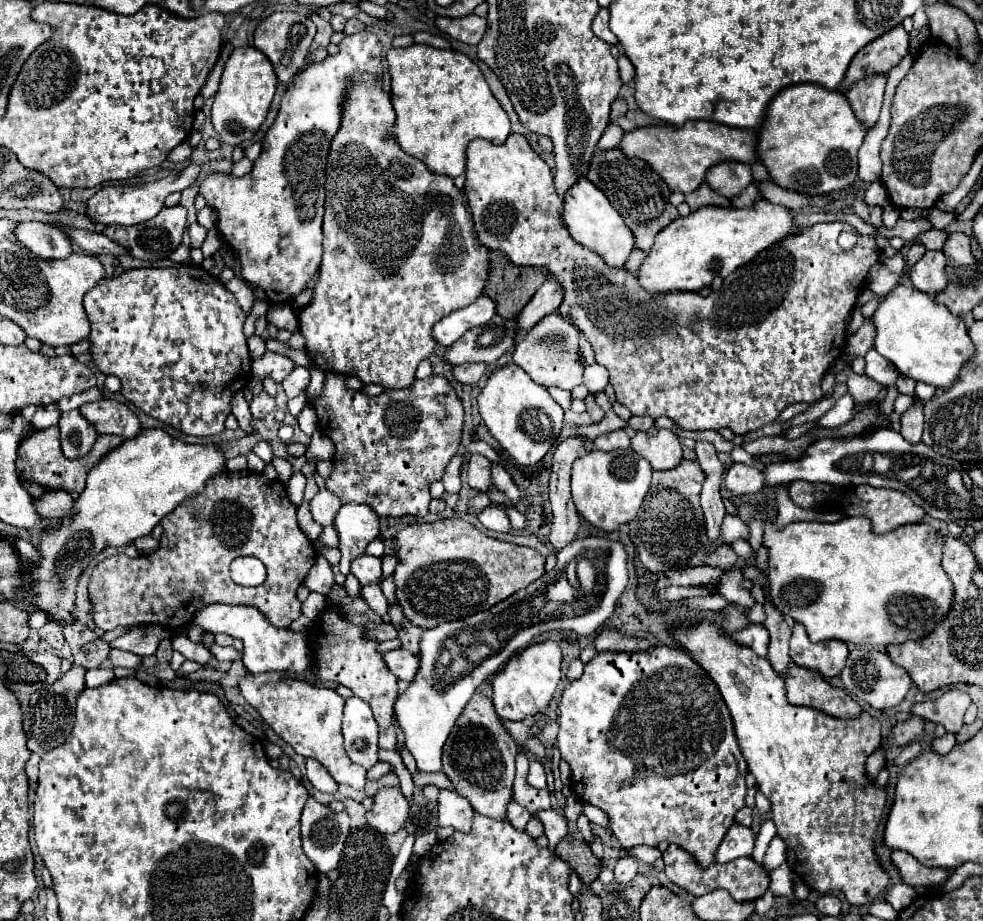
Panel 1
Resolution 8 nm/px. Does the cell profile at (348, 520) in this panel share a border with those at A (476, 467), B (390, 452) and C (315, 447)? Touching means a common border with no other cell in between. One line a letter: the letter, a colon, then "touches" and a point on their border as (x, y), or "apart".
A: apart
B: touches (364, 504)
C: apart

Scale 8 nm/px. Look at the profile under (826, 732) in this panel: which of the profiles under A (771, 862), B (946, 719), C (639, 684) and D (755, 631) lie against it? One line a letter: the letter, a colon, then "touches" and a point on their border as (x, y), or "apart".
A: touches (785, 846)
B: apart
C: touches (724, 703)
D: touches (747, 646)

